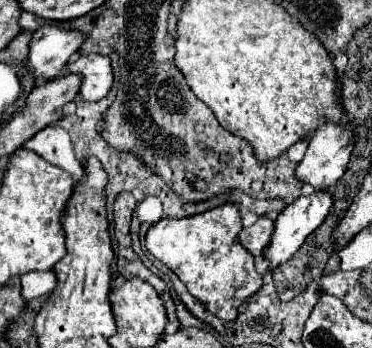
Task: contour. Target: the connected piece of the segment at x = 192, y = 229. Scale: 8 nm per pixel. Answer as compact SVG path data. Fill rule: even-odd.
M228 203L196 217L176 221L168 221L166 217L160 219L146 233L146 249L168 269L172 269L186 283L188 291L208 307L208 311L224 321L234 321L238 315L236 301L254 295L262 287L262 277L254 267L252 255L262 255L274 231L274 221L266 215L260 215L254 225L244 227L242 231L240 229L242 219L238 205ZM238 233L240 243L246 249L240 247Z

